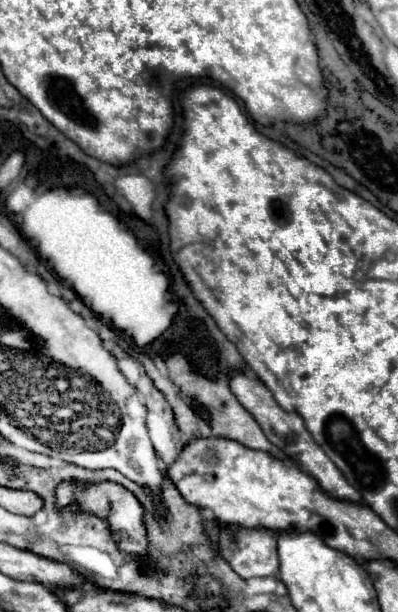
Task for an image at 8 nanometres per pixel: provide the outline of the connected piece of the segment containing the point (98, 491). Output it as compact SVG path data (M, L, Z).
M61 480L57 490L57 508L69 508L73 504L79 504L81 514L87 516L97 516L101 520L105 520L109 524L109 532L113 542L117 544L117 548L125 554L133 554L139 558L147 558L147 550L149 550L149 540L147 540L147 528L145 528L145 506L139 502L139 498L127 490L125 486L111 482L111 480L103 480L103 482L81 482L81 480Z

